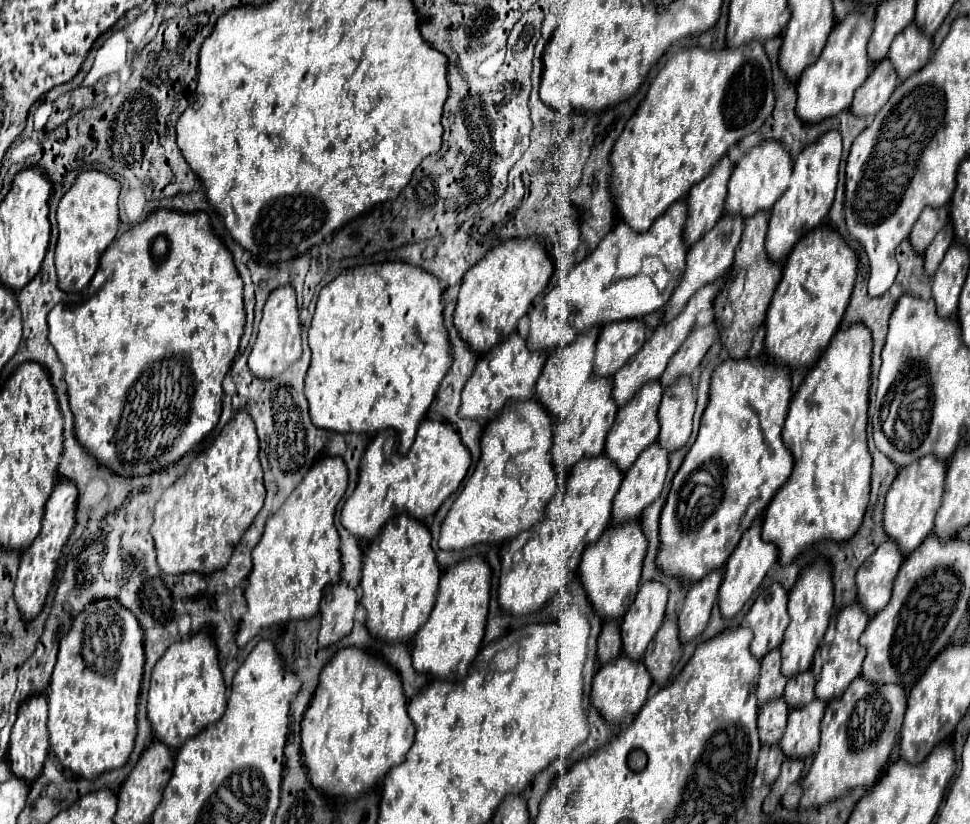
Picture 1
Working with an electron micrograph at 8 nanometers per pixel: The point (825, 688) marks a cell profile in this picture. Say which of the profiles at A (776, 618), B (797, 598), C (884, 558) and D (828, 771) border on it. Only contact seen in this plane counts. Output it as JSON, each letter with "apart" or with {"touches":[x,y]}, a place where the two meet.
{"A":"apart","B":{"touches":[821,639]},"C":{"touches":[864,608]},"D":{"touches":[845,689]}}

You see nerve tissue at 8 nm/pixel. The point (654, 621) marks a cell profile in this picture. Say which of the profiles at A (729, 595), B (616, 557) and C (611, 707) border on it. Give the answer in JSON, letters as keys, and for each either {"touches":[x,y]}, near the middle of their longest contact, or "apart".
{"A":"apart","B":{"touches":[632,602]},"C":{"touches":[630,658]}}

